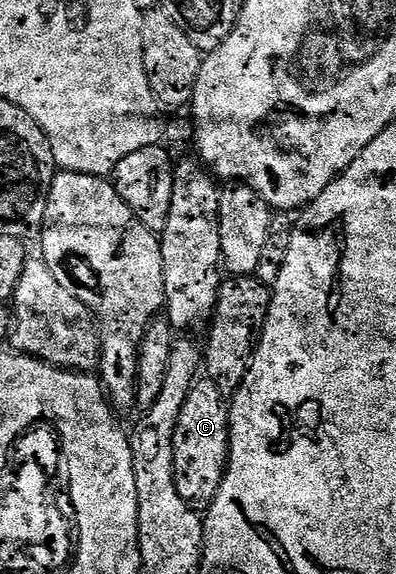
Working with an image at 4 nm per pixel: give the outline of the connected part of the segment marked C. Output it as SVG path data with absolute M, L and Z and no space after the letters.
M208 379L195 380L192 391L188 391L188 399L184 399L184 407L180 411L180 419L176 423L174 436L174 478L176 491L180 491L180 499L188 503L200 515L205 514L220 491L220 483L226 474L226 464L230 462L230 409L228 398Z

